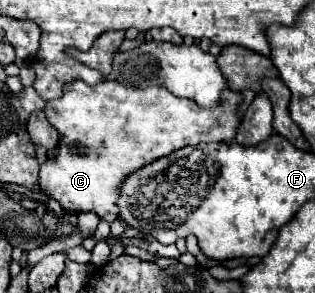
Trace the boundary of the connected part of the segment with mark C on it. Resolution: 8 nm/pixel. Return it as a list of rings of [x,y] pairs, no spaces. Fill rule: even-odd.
[[[74,81],[64,87],[64,95],[60,99],[46,103],[46,117],[52,127],[56,127],[60,141],[58,141],[58,155],[52,161],[46,161],[40,167],[40,187],[50,197],[54,197],[64,209],[80,209],[80,211],[96,211],[100,219],[112,223],[118,217],[118,189],[128,173],[144,167],[146,163],[178,151],[186,145],[198,145],[198,143],[222,143],[222,141],[234,141],[240,115],[238,105],[244,101],[244,95],[232,89],[226,89],[222,93],[222,103],[216,107],[200,107],[198,103],[190,99],[180,99],[172,95],[170,91],[162,87],[146,87],[146,89],[134,89],[124,87],[116,81],[104,81],[94,87],[86,85],[84,81]]]

